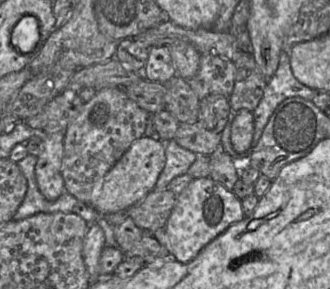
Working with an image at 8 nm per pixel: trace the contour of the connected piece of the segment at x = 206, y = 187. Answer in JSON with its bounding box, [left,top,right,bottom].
[165,176,244,263]

